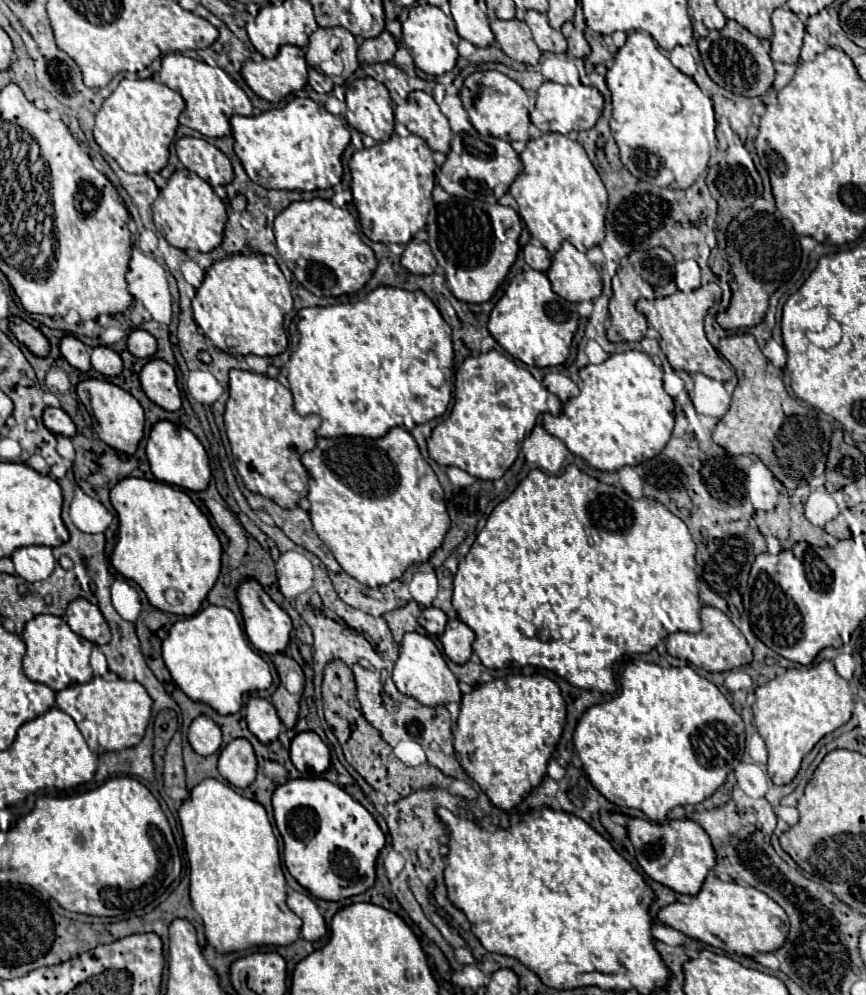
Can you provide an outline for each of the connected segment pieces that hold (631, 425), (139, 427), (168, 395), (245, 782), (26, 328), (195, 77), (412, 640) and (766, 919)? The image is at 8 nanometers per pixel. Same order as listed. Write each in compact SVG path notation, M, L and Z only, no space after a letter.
M627 350L627 352L619 352L619 354L611 354L605 362L601 364L589 364L585 368L579 370L579 396L577 398L571 398L559 416L553 416L553 414L543 414L543 426L549 434L561 438L565 442L565 446L575 454L575 456L581 456L583 460L587 460L591 466L599 468L599 470L607 470L607 472L615 472L623 466L635 466L635 464L641 464L645 458L653 458L653 454L659 454L663 448L665 448L665 442L669 442L669 434L673 432L673 398L663 390L663 370L659 366L653 364L653 360L645 354L645 352L637 352L637 350Z
M95 378L79 382L77 394L85 404L87 412L93 416L93 422L95 422L93 428L97 436L117 452L135 454L145 428L145 416L143 416L141 404L131 394L125 394L125 390L121 390L119 386L113 386L107 380L95 380Z
M149 360L141 370L141 388L151 402L163 410L175 412L181 408L175 370L165 360Z
M237 738L227 744L219 754L219 774L235 788L247 788L253 784L257 772L257 760L251 744L245 738Z
M9 318L9 330L35 356L39 356L39 358L49 356L49 340L37 328L33 328L31 324L27 324L25 320L21 320L21 318Z
M169 52L161 60L161 70L159 70L159 80L169 86L171 90L179 92L185 100L185 110L181 112L179 124L189 126L203 136L227 136L231 134L231 116L241 114L241 116L251 116L253 106L247 94L233 82L231 76L227 76L223 70L217 70L217 66L209 66L201 60Z
M409 632L403 636L399 658L393 668L393 682L401 694L411 696L425 706L439 706L439 704L445 706L449 702L461 702L461 690L457 678L449 670L441 650L435 646L435 642L429 636L417 632Z
M713 872L707 874L701 890L691 896L689 902L673 902L657 912L659 922L673 926L689 938L701 940L713 948L721 948L729 954L753 956L757 952L775 952L783 946L789 930L785 910L767 894L751 886L735 882L723 882Z

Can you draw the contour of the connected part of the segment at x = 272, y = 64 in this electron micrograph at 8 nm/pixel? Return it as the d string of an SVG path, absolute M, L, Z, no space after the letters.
M281 46L279 54L271 60L263 60L263 62L253 62L247 60L245 66L241 68L241 76L247 82L247 86L263 100L269 102L279 102L283 96L301 90L307 84L307 62L305 62L305 54L299 46Z

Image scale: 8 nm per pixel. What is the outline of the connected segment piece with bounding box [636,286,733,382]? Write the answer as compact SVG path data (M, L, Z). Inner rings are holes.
M677 286L676 292L666 298L653 300L642 298L638 300L636 308L647 318L649 325L659 332L661 350L667 356L673 370L683 370L683 372L689 372L689 374L701 372L701 374L705 374L709 378L715 378L719 382L731 380L733 370L717 354L717 350L709 344L709 340L705 338L705 332L703 332L703 318L705 318L707 308L709 308L707 302L691 300Z

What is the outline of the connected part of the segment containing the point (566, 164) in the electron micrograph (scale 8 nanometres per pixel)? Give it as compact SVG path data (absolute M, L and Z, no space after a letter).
M549 132L537 140L529 140L527 148L519 154L519 158L523 162L523 172L511 182L509 192L517 200L519 216L523 218L531 236L537 238L543 244L543 248L547 248L551 254L559 250L563 240L573 242L573 246L577 246L577 250L581 250L581 252L587 252L589 248L601 244L605 238L607 190L605 190L597 170L589 162L585 148L579 142L573 142L563 134Z

